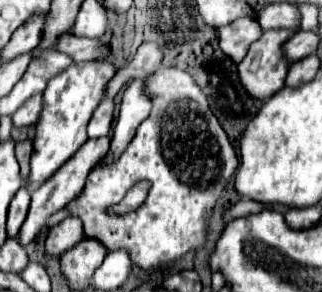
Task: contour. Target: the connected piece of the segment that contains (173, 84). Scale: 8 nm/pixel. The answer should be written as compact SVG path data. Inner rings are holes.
M180 68L156 70L154 74L146 78L146 94L152 98L152 112L138 126L136 136L132 138L128 148L112 164L96 166L90 172L88 182L84 190L80 192L80 196L72 200L72 204L68 204L66 210L56 212L48 220L48 226L52 228L58 222L62 222L66 216L76 214L84 222L86 236L100 240L108 250L126 248L132 256L132 262L138 264L142 270L150 272L150 270L160 270L164 266L170 266L182 256L186 256L188 252L196 252L206 244L214 206L238 168L238 156L232 142L228 140L228 134L222 130L216 116L212 114L204 92L200 90L200 86L192 80L188 72ZM138 180L152 182L146 202L136 212L130 212L126 216L106 216L106 208L120 202L126 190L134 186Z

